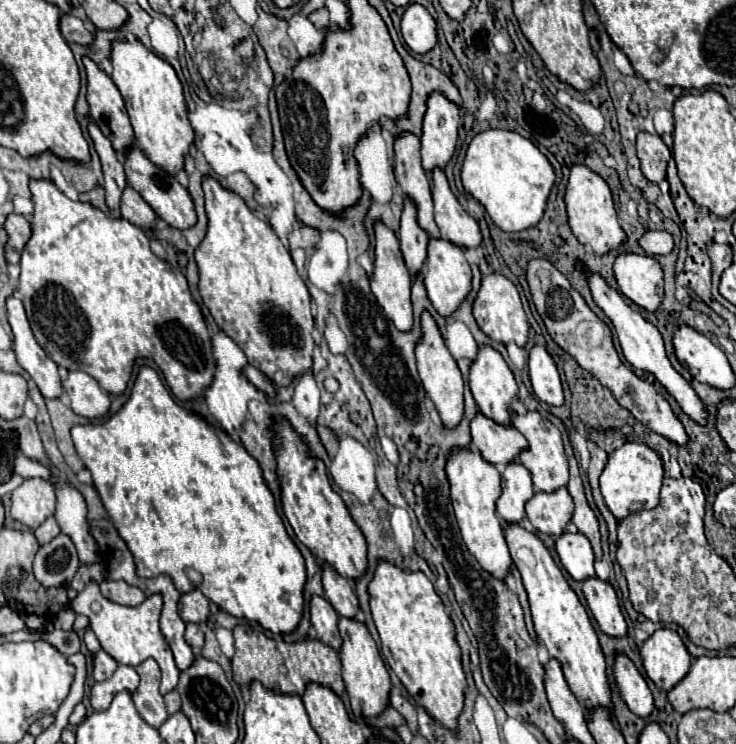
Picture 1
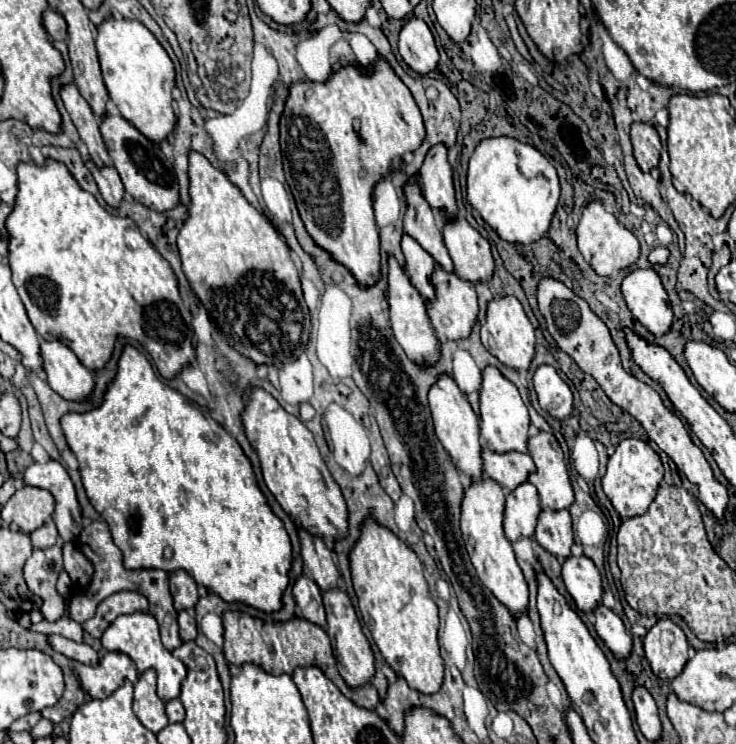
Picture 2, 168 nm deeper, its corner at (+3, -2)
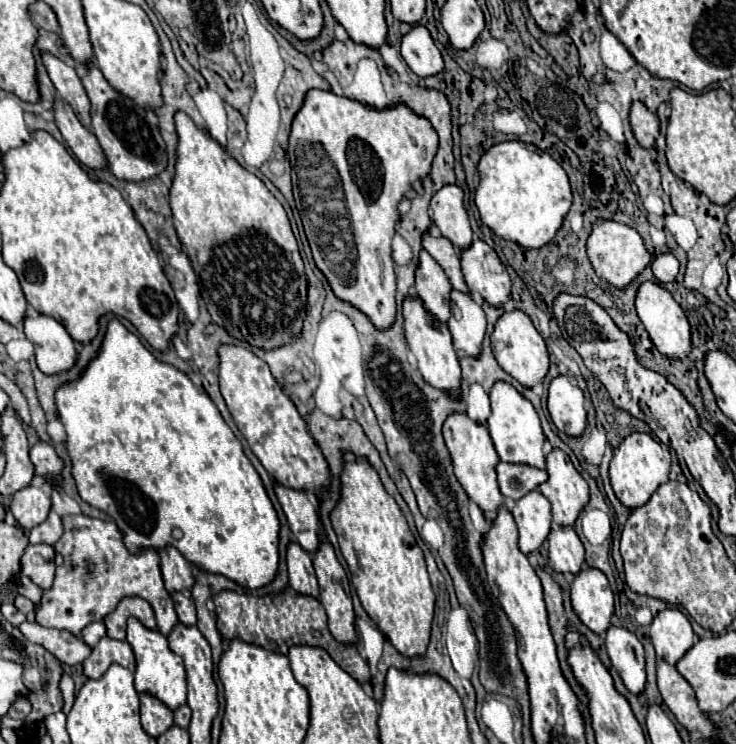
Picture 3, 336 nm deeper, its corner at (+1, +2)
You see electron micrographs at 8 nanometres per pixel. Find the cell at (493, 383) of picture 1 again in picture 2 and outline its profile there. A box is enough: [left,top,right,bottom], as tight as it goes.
[479,365,529,453]

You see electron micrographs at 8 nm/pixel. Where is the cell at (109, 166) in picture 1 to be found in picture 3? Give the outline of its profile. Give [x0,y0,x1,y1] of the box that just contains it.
[41,53,91,127]

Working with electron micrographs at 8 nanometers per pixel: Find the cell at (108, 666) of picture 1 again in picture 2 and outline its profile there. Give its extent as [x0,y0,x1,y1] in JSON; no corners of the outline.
[49,635,101,665]

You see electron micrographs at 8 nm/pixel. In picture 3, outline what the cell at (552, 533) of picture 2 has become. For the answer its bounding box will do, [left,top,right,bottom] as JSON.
[549,527,585,575]

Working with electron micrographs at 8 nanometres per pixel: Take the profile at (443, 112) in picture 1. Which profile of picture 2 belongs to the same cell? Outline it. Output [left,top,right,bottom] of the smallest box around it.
[419,143,457,215]

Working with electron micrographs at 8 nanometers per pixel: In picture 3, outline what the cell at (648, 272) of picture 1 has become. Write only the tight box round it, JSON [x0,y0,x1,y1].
[637,283,691,359]

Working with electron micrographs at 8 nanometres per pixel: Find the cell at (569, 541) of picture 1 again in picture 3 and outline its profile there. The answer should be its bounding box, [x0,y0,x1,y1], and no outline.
[571,569,615,635]

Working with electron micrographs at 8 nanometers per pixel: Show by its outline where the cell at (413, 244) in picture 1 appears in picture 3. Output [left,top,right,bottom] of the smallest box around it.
[415,251,451,323]

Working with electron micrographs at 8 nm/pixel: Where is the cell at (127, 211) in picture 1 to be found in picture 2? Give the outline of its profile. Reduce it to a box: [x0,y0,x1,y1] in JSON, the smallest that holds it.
[87,161,125,209]

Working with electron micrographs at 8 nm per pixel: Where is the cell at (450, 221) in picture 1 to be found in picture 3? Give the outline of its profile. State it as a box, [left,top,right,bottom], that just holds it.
[461,239,511,307]

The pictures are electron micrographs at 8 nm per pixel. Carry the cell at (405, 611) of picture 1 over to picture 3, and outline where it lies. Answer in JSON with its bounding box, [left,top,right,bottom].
[329,451,435,657]

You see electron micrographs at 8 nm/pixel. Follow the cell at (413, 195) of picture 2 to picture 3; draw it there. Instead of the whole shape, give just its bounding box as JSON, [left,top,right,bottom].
[423,233,469,293]

